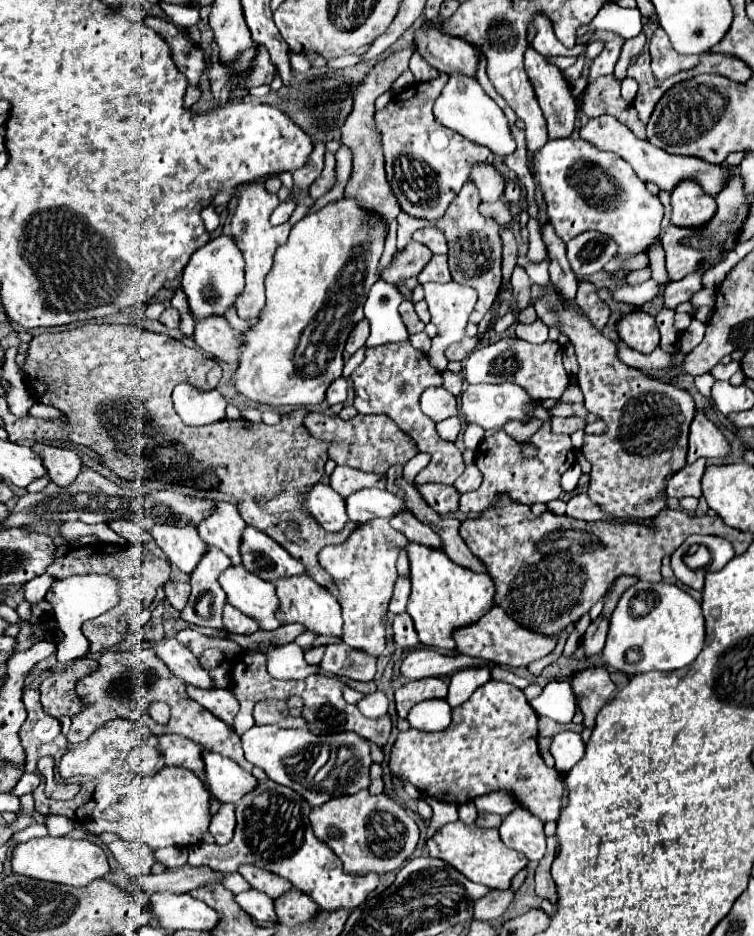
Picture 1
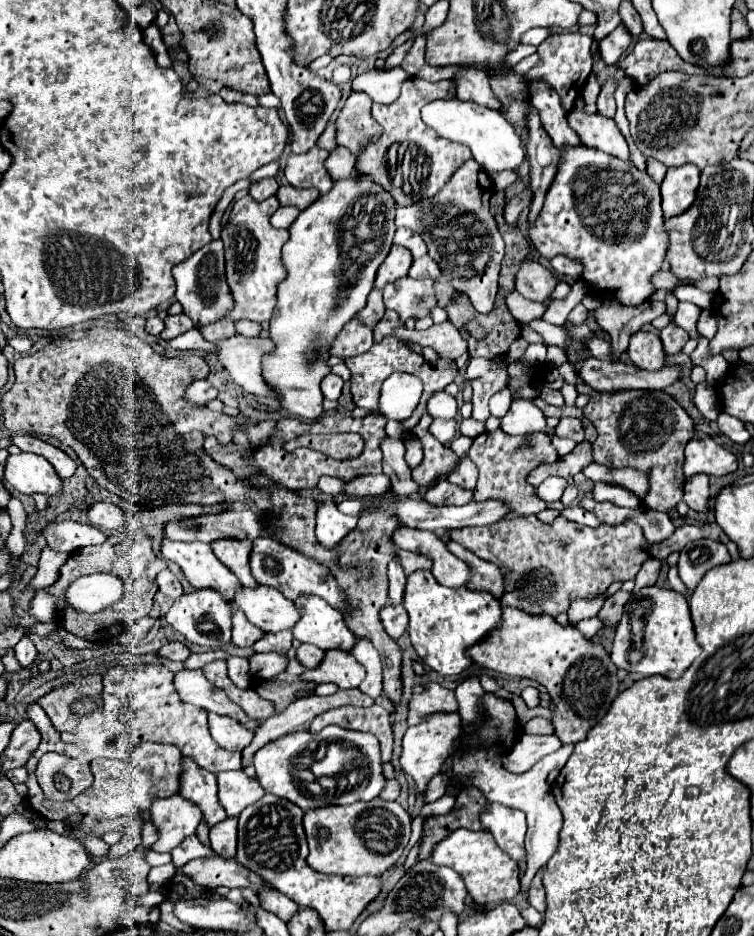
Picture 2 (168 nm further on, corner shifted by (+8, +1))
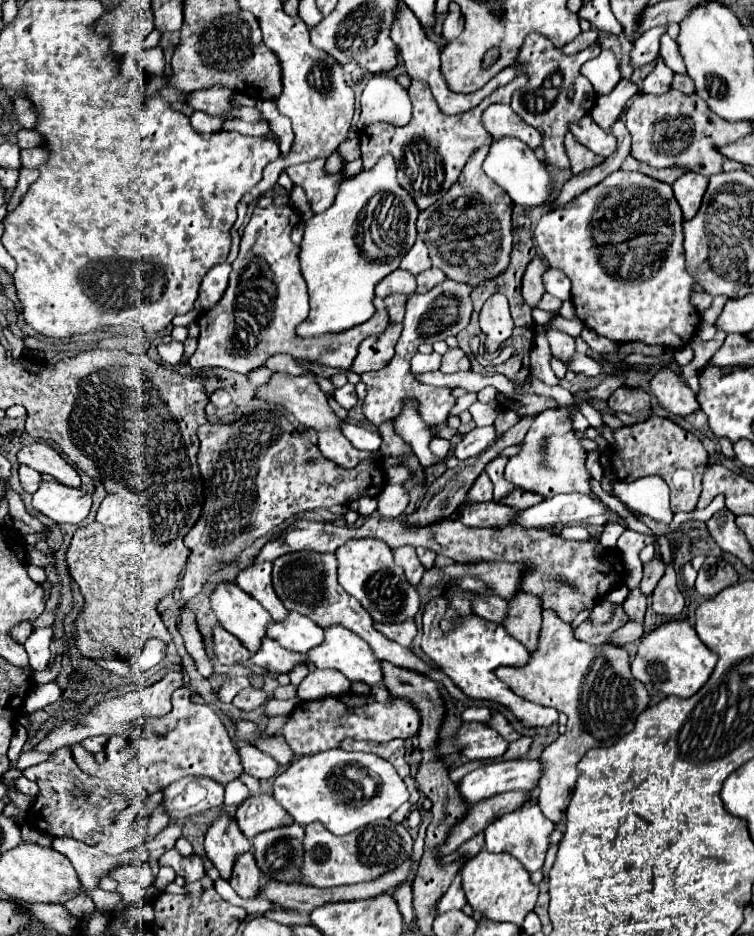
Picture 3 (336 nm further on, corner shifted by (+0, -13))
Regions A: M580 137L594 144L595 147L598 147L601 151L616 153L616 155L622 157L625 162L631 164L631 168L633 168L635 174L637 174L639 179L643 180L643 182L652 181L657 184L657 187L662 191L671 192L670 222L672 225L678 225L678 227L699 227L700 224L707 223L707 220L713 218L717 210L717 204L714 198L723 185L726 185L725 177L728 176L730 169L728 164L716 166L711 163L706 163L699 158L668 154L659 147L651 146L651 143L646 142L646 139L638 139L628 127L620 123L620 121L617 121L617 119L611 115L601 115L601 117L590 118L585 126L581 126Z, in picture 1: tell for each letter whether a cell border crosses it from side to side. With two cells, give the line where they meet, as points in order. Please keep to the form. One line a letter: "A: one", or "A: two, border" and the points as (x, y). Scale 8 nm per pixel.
A: two, border (671, 192), (672, 188), (681, 179), (691, 178), (695, 179), (714, 197)

